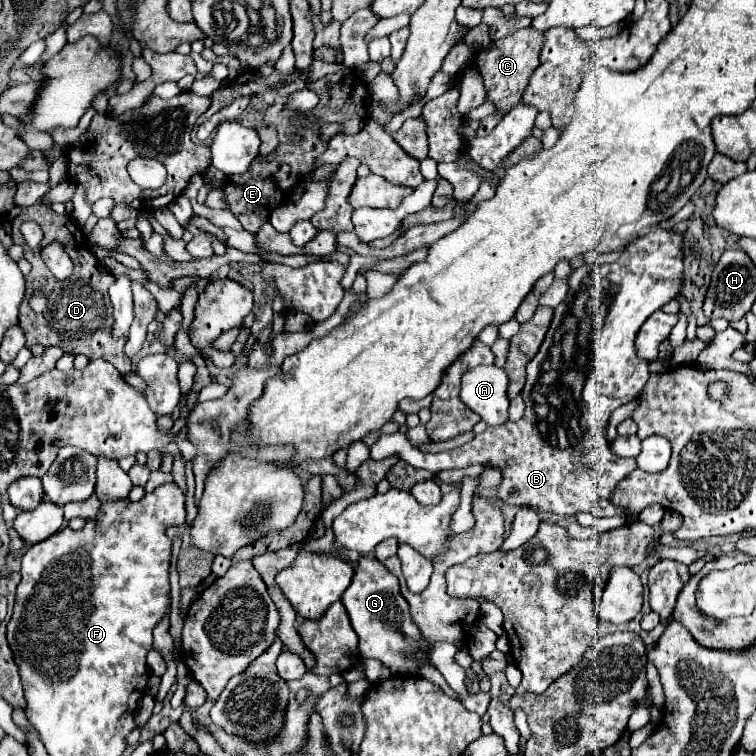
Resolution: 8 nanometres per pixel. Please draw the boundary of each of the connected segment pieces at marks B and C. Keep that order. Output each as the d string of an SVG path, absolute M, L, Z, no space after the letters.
M654 226L650 232L646 232L642 238L638 238L638 242L632 242L616 262L612 264L584 264L582 268L578 270L572 270L570 276L568 276L568 294L564 298L564 302L560 302L556 308L554 308L554 318L552 318L552 326L548 328L548 334L538 350L538 354L532 358L532 362L526 366L526 384L520 392L524 404L526 404L526 410L524 410L524 416L516 422L506 422L504 426L488 426L482 434L476 434L472 442L456 448L456 450L450 450L450 452L440 452L440 454L430 454L430 452L422 452L418 448L414 448L404 434L392 434L392 436L386 436L382 434L378 438L378 442L370 448L370 458L372 460L384 460L384 458L390 458L390 456L398 456L400 460L404 460L406 464L414 466L414 468L424 468L432 474L436 472L442 472L442 470L462 469L471 465L480 464L480 462L488 462L492 468L496 470L502 470L504 472L504 482L500 484L498 488L498 498L508 502L508 504L516 504L516 506L524 506L524 504L530 504L532 508L538 508L538 510L546 510L546 512L554 512L554 514L562 514L562 516L574 516L578 512L590 512L592 516L606 516L606 510L610 510L610 516L626 516L628 510L624 506L618 506L612 502L612 494L618 490L618 484L622 480L628 478L628 474L632 470L638 468L636 464L636 458L618 458L612 450L610 450L610 444L608 444L608 438L606 438L606 428L610 418L610 414L620 408L622 404L634 400L640 390L644 388L644 384L648 382L648 362L638 358L636 354L636 334L638 330L642 328L642 324L646 322L646 318L660 310L664 304L668 304L670 300L674 300L680 292L682 292L682 284L684 284L684 236L680 232L674 232L672 228L660 228L660 226Z
M522 28L522 30L508 34L506 38L494 40L488 46L488 50L482 50L476 56L476 64L482 70L484 86L488 92L488 100L492 100L500 112L508 112L520 102L522 90L526 88L526 82L528 82L530 74L534 72L534 68L538 66L538 56L542 52L542 44L544 44L542 30Z

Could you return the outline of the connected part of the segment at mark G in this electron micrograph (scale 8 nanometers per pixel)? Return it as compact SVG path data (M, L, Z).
M360 556L354 568L354 578L342 596L342 604L348 610L352 628L360 638L360 654L364 658L376 658L390 666L392 674L418 674L422 662L406 660L404 650L420 648L420 634L414 626L408 602L400 594L400 584L394 574L390 574L384 564L372 556Z

